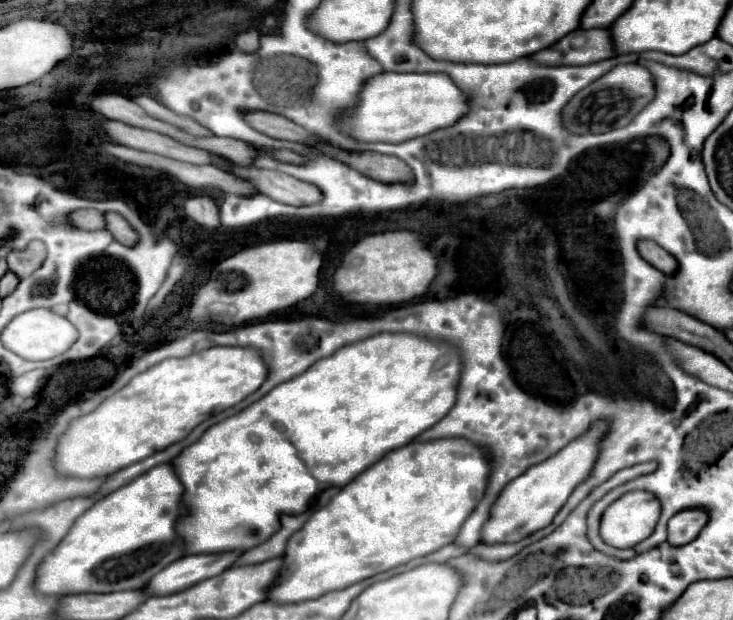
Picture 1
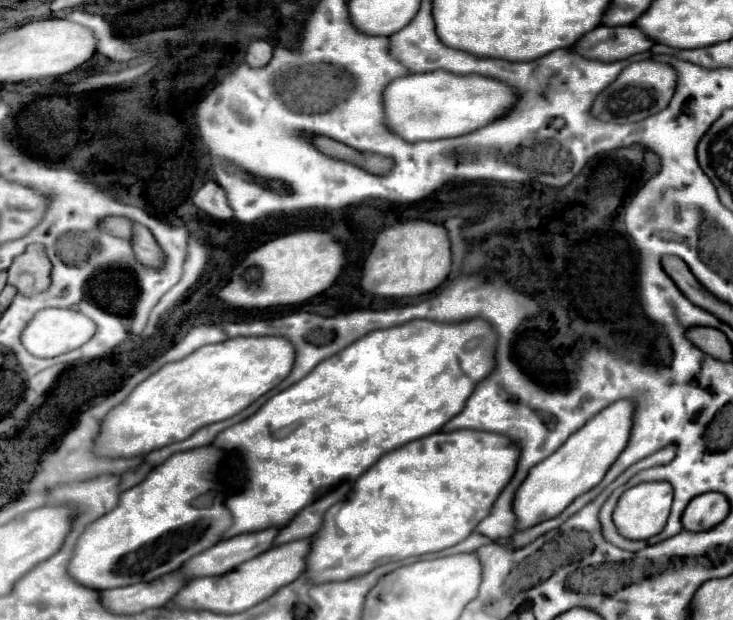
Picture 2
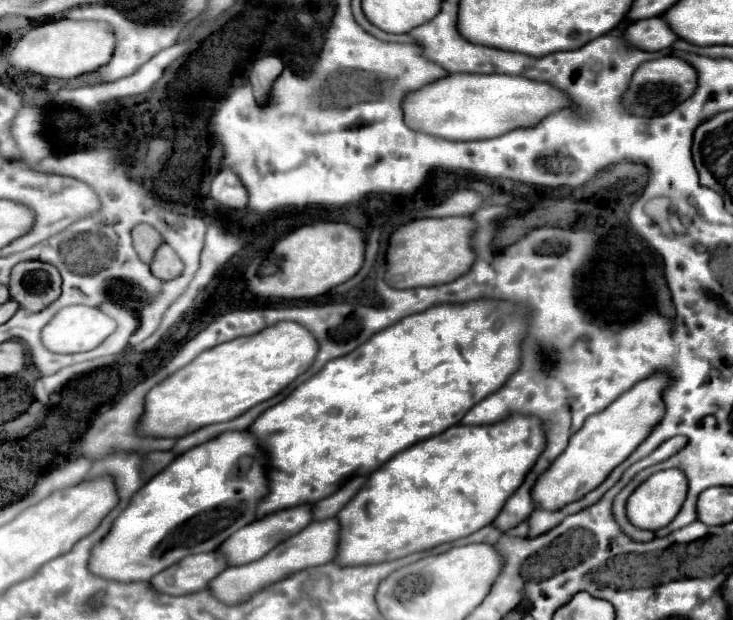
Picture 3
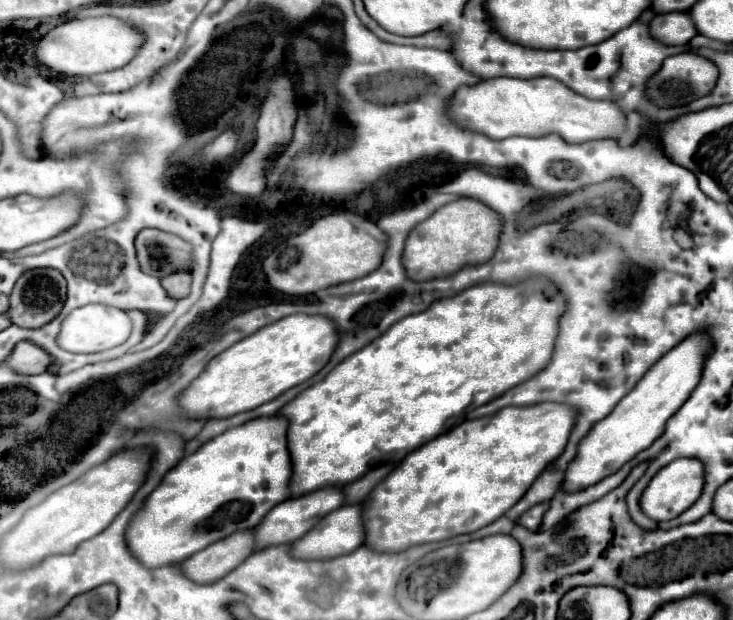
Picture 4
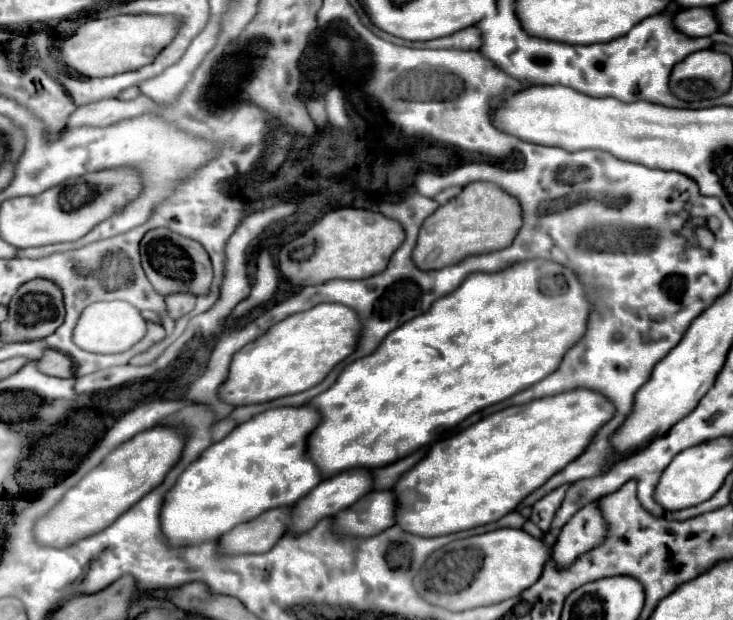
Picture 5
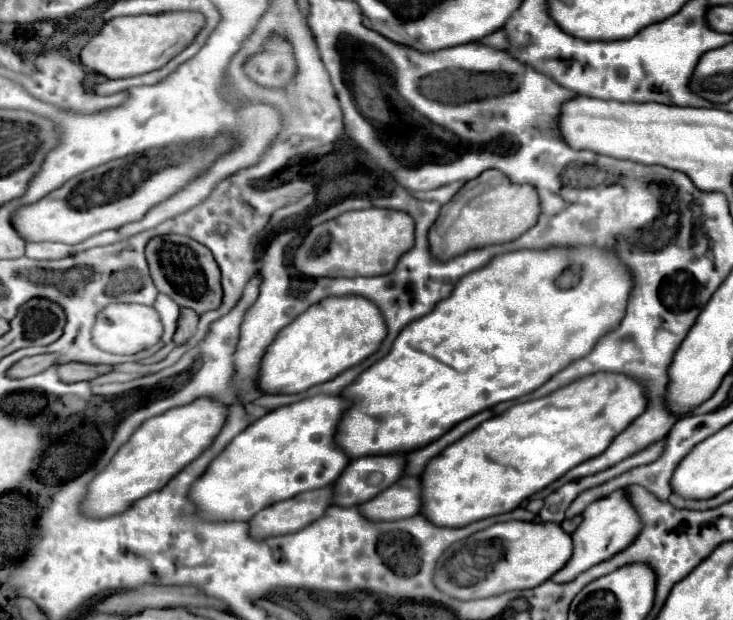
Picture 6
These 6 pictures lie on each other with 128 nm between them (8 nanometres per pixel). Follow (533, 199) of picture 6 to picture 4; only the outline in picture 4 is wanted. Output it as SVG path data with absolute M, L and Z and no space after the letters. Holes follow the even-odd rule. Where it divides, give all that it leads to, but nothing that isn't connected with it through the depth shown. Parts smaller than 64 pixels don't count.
M462 196L454 202L448 202L446 206L436 210L428 220L420 222L410 232L410 236L406 240L406 248L404 248L404 258L402 258L408 278L424 282L424 280L432 280L432 278L440 278L440 276L446 276L450 272L456 272L466 264L480 264L480 262L490 260L492 254L496 252L496 246L498 246L498 240L502 234L500 224L502 224L502 216L496 214L492 208L488 208L484 202L480 202L476 198Z

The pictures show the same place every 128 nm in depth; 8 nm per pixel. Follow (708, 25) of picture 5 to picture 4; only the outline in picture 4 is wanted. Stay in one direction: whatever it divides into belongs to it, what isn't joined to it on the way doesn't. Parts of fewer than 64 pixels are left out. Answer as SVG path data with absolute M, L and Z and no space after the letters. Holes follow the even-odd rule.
M688 12L660 14L650 22L652 36L664 44L688 44L696 34L696 26Z

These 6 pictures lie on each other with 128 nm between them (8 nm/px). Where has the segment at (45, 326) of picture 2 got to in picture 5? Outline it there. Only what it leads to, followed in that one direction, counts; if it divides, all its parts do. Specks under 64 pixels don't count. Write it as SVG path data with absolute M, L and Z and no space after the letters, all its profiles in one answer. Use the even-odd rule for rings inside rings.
M96 302L82 312L76 324L74 342L88 352L118 354L130 350L136 342L144 338L144 334L146 334L146 320L142 318L138 308L134 308L128 302Z

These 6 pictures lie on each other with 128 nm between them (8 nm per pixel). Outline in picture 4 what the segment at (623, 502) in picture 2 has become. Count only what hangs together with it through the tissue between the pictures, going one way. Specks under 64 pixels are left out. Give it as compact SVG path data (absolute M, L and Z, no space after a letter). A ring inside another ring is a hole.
M676 458L674 462L670 462L668 466L664 466L648 484L648 488L642 494L640 506L642 510L656 522L664 522L664 520L672 520L676 518L680 512L688 510L702 494L704 490L704 464L702 460L694 460L694 458Z

